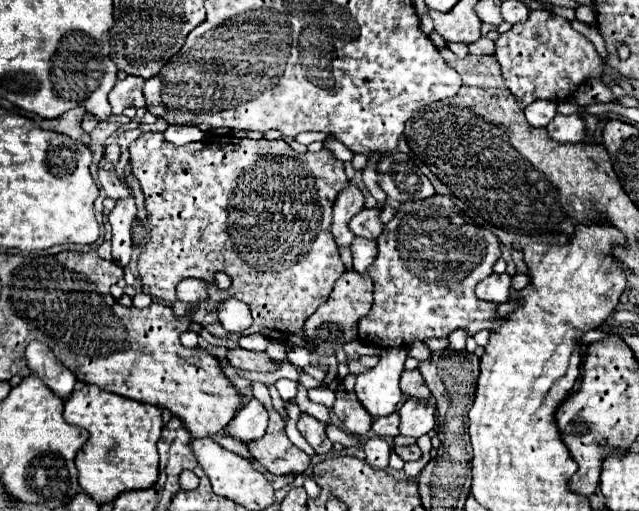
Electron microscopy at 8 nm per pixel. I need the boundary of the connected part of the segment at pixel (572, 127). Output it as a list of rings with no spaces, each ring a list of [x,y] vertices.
[[[556,114],[554,120],[546,126],[546,130],[556,142],[582,142],[582,140],[586,140],[586,124],[584,124],[582,116],[578,116],[578,114],[572,114],[572,116]]]

